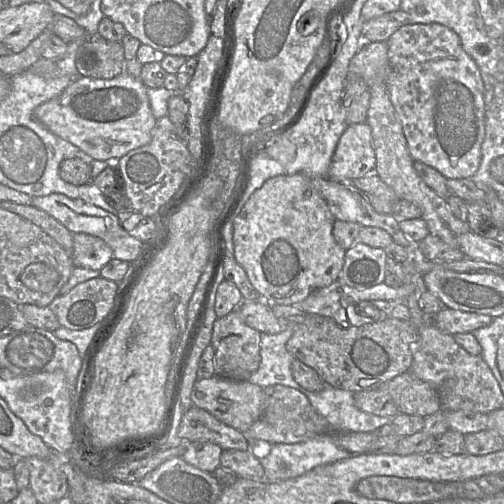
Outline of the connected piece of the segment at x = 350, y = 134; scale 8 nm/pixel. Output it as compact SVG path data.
M366 122L351 124L339 139L329 166L328 177L334 181L352 182L375 173L375 165L376 155L372 144L370 126Z

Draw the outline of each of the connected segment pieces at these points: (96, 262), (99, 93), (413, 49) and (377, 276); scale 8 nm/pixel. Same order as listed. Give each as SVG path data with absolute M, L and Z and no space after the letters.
M73 233L70 256L75 267L100 271L113 258L113 250L97 236Z
M126 73L112 79L79 77L60 95L37 106L33 116L53 134L77 146L87 157L114 164L115 160L131 150L151 142L152 130L157 119L152 113L147 90L140 78L134 78Z
M438 23L405 24L398 28L387 40L389 70L386 86L390 101L401 124L410 156L442 174L447 179L471 179L481 162L481 146L485 137L484 85L480 70L472 57L463 49L459 36L450 28Z
M356 242L346 250L338 282L352 289L366 289L384 282L388 272L384 249Z

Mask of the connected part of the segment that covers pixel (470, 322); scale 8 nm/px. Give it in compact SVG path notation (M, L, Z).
M444 307L434 316L434 324L451 335L473 332L491 324L493 317L484 314L464 312Z

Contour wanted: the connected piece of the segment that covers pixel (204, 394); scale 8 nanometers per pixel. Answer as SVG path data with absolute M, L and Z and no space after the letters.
M219 375L198 379L194 383L191 400L194 406L206 410L219 421L241 432L246 432L266 407L266 395L262 387L247 380L237 381Z

